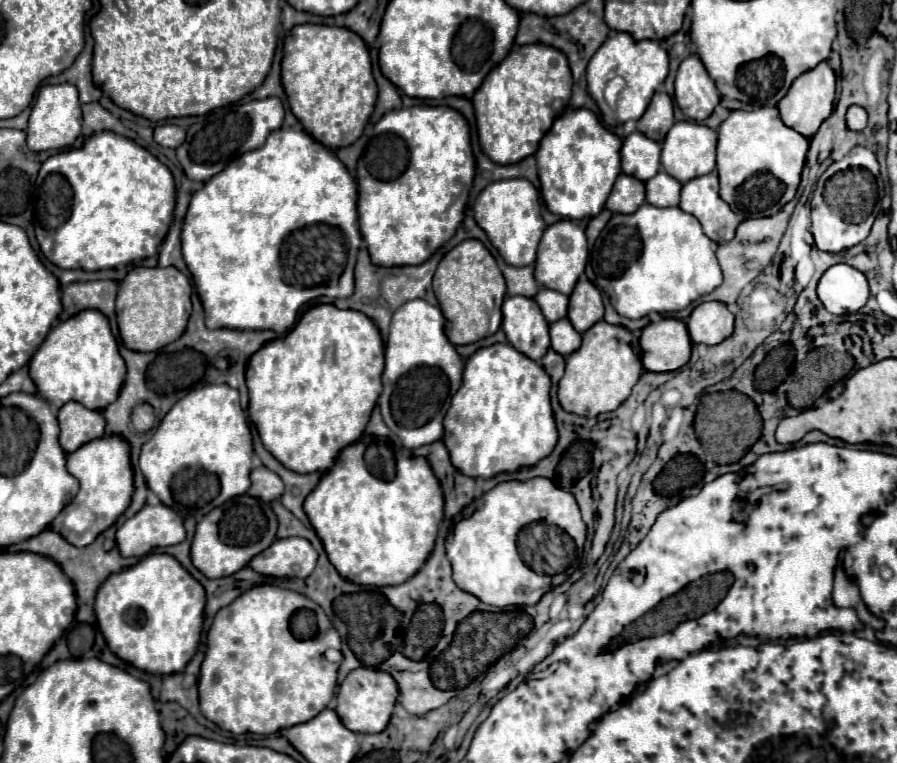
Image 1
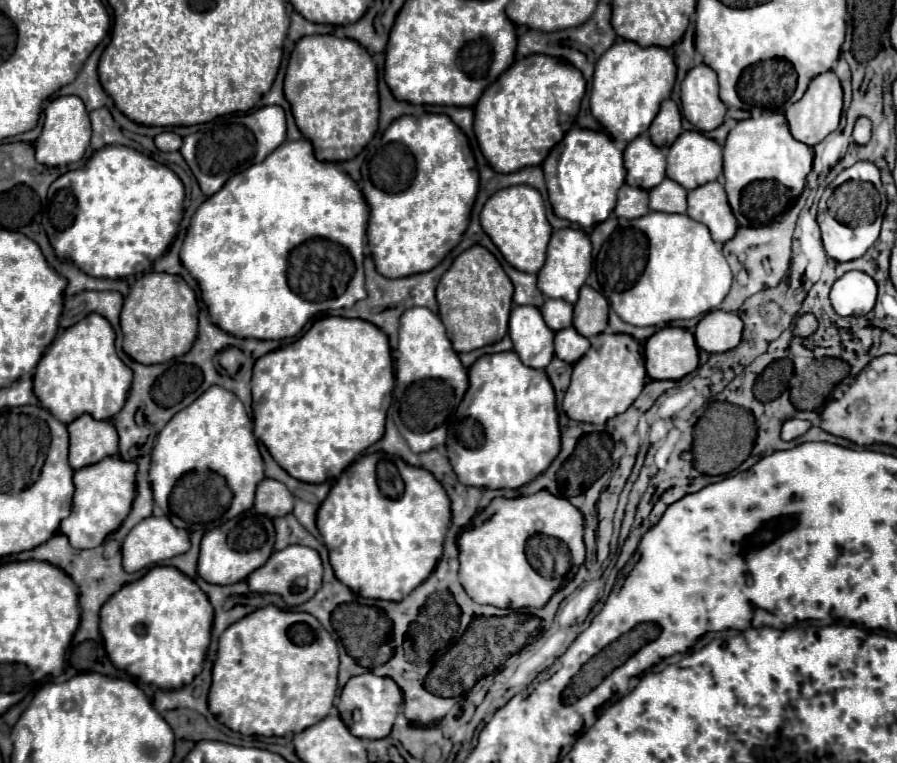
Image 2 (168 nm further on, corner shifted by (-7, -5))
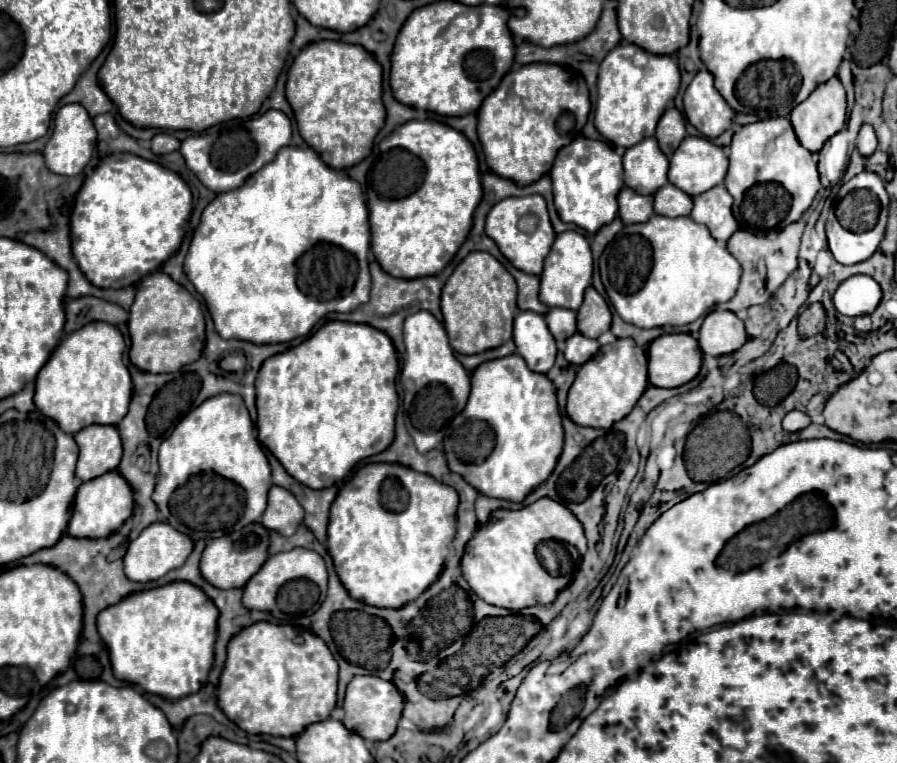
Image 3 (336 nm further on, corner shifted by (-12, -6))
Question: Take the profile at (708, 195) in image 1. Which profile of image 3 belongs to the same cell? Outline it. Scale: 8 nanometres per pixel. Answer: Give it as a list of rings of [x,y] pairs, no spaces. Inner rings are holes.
[[[722,184],[698,194],[690,216],[694,222],[708,226],[716,240],[728,240],[738,230],[738,222],[732,216],[732,196]]]

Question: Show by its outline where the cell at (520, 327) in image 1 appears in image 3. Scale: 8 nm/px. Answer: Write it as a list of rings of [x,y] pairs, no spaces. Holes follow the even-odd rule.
[[[520,312],[514,318],[514,344],[532,372],[546,374],[556,358],[556,340],[538,312]]]

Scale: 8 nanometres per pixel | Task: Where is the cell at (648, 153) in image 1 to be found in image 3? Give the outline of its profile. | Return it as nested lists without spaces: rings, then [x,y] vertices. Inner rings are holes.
[[[654,138],[642,140],[640,144],[634,144],[624,154],[624,184],[640,194],[654,194],[658,188],[662,188],[668,182],[668,158],[660,152]]]

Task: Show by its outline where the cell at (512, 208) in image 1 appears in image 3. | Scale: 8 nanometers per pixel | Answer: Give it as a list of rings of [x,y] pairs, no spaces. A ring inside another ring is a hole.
[[[530,194],[530,196],[510,196],[500,200],[498,204],[492,206],[492,210],[486,216],[486,234],[498,244],[500,252],[522,272],[532,272],[532,274],[542,274],[542,266],[544,266],[544,258],[550,252],[550,246],[556,238],[554,228],[550,224],[548,218],[548,208],[546,208],[546,200],[540,194]],[[522,216],[536,216],[536,230],[532,234],[526,234],[518,228],[518,222]]]

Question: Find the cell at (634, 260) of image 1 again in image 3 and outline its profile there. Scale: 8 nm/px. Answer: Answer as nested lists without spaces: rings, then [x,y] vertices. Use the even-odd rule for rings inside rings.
[[[654,214],[648,222],[624,226],[624,230],[602,252],[598,266],[602,284],[616,312],[624,322],[638,328],[658,328],[666,324],[684,326],[698,320],[714,306],[728,302],[736,294],[742,274],[738,260],[710,236],[704,224],[694,222],[690,216],[668,218],[658,214]]]

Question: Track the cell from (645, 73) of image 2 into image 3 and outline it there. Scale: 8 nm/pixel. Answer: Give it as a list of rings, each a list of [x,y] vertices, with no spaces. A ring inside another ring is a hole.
[[[618,44],[600,64],[598,72],[598,102],[594,124],[598,132],[614,146],[630,148],[640,140],[654,136],[656,124],[668,102],[680,88],[680,70],[672,56],[656,56],[644,52],[636,44]]]

